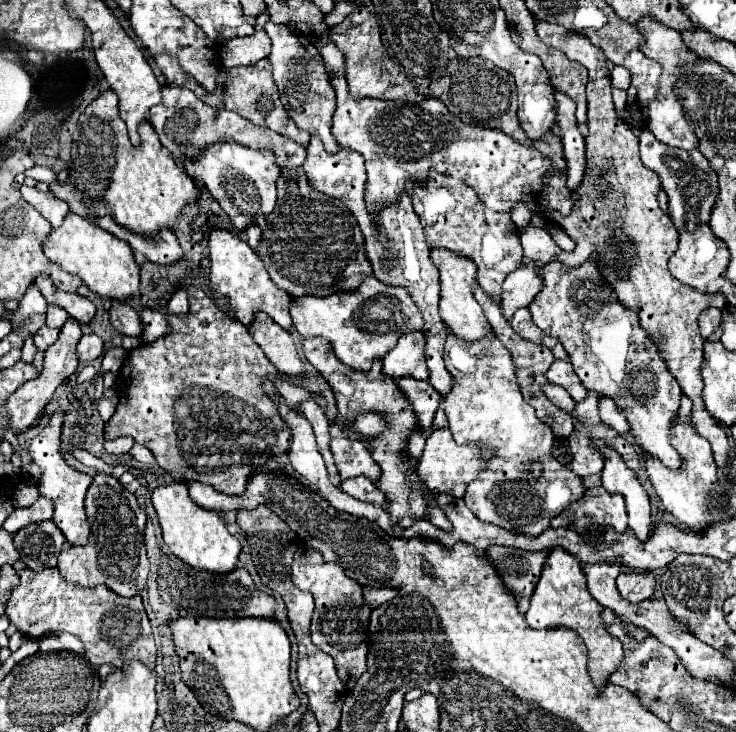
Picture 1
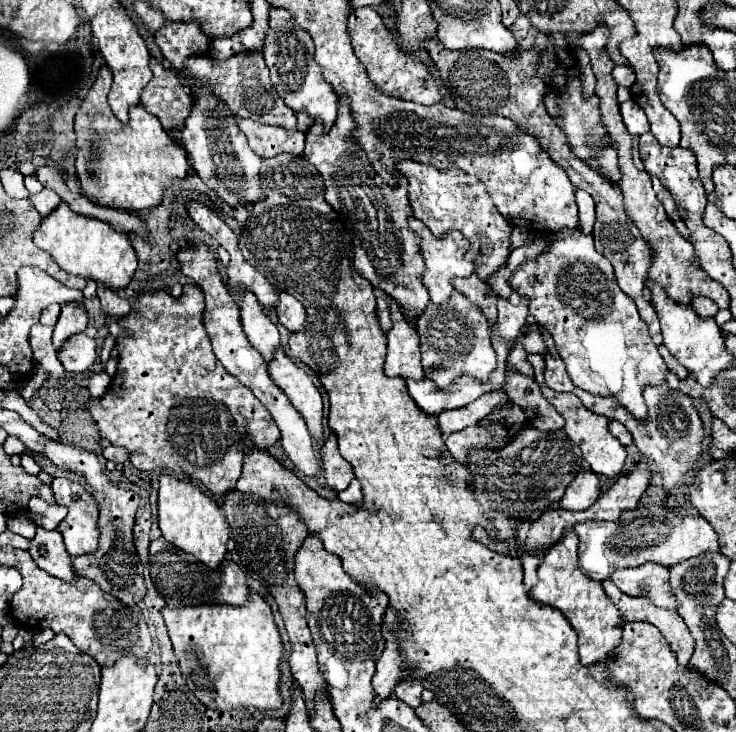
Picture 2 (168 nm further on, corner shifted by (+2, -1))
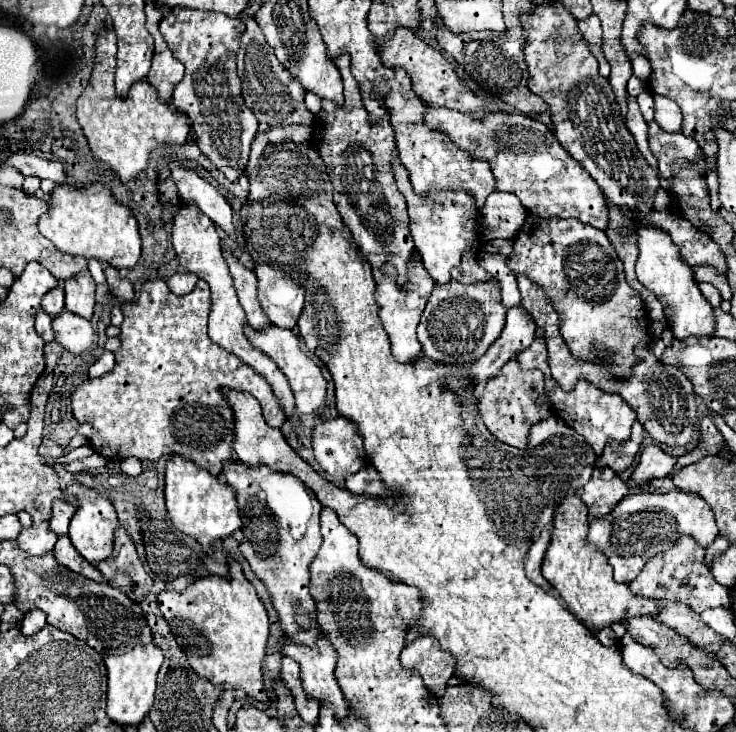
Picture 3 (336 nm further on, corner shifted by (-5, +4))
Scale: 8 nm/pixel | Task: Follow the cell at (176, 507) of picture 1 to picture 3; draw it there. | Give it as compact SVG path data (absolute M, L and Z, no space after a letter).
M180 456L168 458L164 492L166 492L166 508L168 508L172 526L176 530L196 538L202 544L204 552L208 552L208 554L214 552L212 550L214 540L228 538L242 526L234 488L228 488L228 484L224 484L218 478L210 476L208 472L196 468L190 460L184 460Z

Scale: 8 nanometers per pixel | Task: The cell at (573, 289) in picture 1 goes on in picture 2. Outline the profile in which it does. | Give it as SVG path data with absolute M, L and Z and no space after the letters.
M561 229L545 235L549 237L549 249L545 249L545 253L533 261L525 261L525 265L513 273L509 285L513 285L521 297L529 297L529 313L545 331L551 333L557 353L563 359L571 381L579 389L601 397L617 397L617 401L629 409L633 417L645 419L647 407L641 395L643 387L661 385L667 375L667 365L661 361L645 321L641 321L633 299L619 289L613 265L593 247L591 235L585 235L579 229Z

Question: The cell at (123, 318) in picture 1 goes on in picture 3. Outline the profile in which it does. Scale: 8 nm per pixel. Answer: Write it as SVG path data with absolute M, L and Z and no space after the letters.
M104 264L104 274L106 274L106 282L110 286L110 292L126 302L130 302L134 298L134 290L132 290L132 284L124 278L120 278L118 270L116 268L108 268L108 264Z

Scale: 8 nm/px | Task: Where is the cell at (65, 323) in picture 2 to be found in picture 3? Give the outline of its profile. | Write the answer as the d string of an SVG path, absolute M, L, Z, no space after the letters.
M84 272L84 276L76 276L76 280L66 280L66 310L90 320L94 312L94 288L96 284L90 272Z

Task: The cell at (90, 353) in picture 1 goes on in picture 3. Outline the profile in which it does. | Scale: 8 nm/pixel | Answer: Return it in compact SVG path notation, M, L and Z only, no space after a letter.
M64 310L54 318L54 338L68 354L80 356L92 348L94 330L88 320L82 316L72 316Z

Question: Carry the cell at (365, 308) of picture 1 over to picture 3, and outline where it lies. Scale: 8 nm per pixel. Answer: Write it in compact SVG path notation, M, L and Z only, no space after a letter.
M258 264L254 272L258 276L258 300L266 316L274 326L294 330L304 306L304 288L268 264Z

